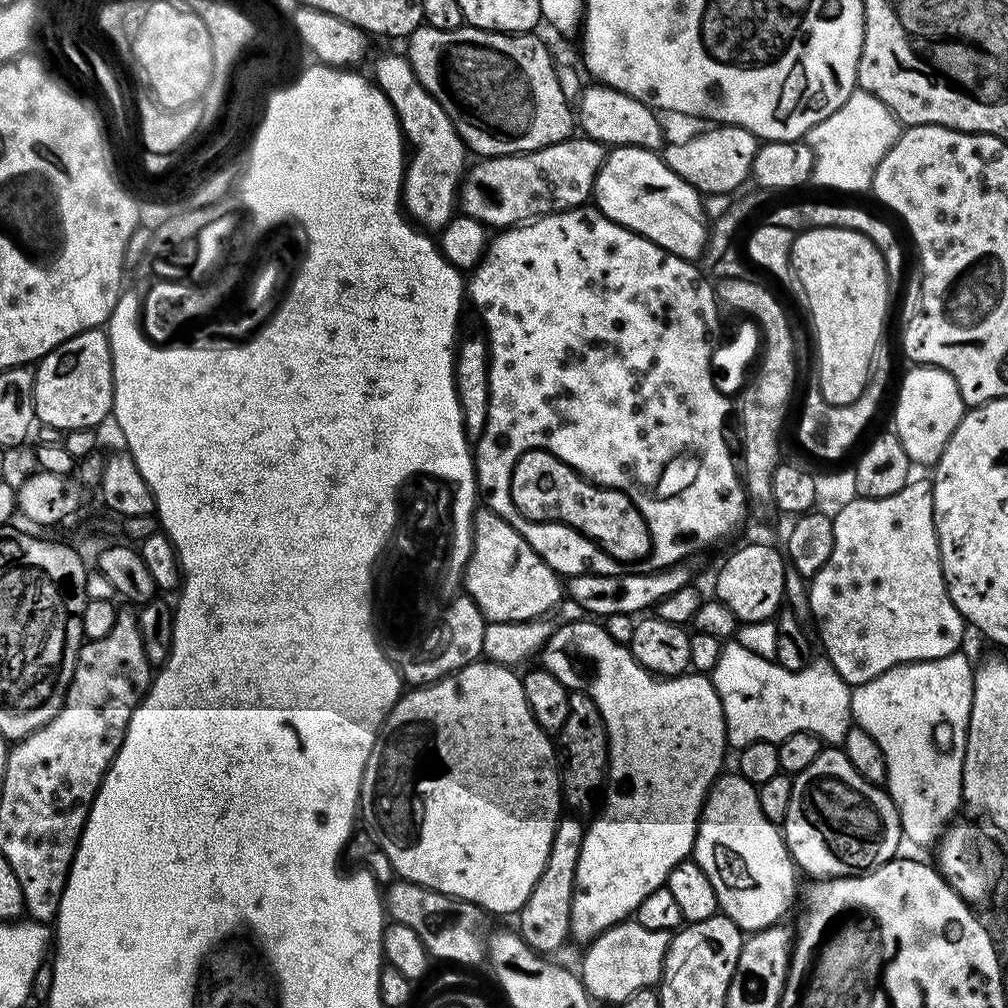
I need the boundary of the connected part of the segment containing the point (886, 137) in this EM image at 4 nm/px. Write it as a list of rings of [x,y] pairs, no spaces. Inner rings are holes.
[[[859,90],[852,92],[830,118],[808,131],[806,142],[814,154],[811,183],[820,188],[837,188],[840,192],[867,193],[877,166],[901,131],[900,121],[877,96]]]

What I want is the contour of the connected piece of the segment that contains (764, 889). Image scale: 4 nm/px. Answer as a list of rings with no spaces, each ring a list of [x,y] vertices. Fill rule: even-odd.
[[[739,774],[726,776],[717,779],[704,801],[700,823],[696,825],[692,856],[716,893],[723,915],[744,926],[763,916],[768,922],[779,921],[776,919],[788,908],[788,892],[776,885],[776,876],[794,872],[791,859],[784,857],[784,837],[781,829],[762,814],[754,785]]]

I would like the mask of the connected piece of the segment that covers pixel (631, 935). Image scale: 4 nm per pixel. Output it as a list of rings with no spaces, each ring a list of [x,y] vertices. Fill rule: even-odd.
[[[627,920],[607,928],[587,945],[588,952],[582,962],[580,977],[593,999],[609,1000],[612,1006],[637,992],[640,988],[655,985],[662,976],[662,952],[659,948],[644,949],[646,933],[635,920]]]

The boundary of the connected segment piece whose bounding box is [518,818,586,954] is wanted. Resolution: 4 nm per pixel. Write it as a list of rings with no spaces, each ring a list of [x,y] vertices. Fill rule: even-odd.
[[[562,818],[556,826],[555,836],[551,842],[547,864],[531,891],[530,898],[523,904],[518,913],[520,926],[518,933],[523,941],[540,954],[549,954],[558,949],[569,937],[571,931],[572,892],[575,888],[576,866],[581,842],[584,841],[585,825],[576,820],[567,824]]]

